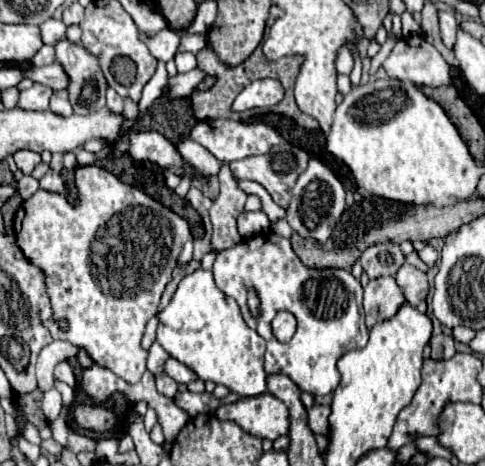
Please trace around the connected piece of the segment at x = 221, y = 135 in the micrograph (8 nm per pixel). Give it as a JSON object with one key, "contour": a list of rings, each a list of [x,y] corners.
{"contour":[[[218,118],[218,120],[204,120],[198,122],[190,138],[198,144],[202,144],[206,150],[210,150],[218,160],[222,162],[232,162],[232,160],[242,160],[252,154],[266,154],[272,146],[280,142],[280,133],[275,128],[270,128],[265,122],[236,122],[230,118]]]}

